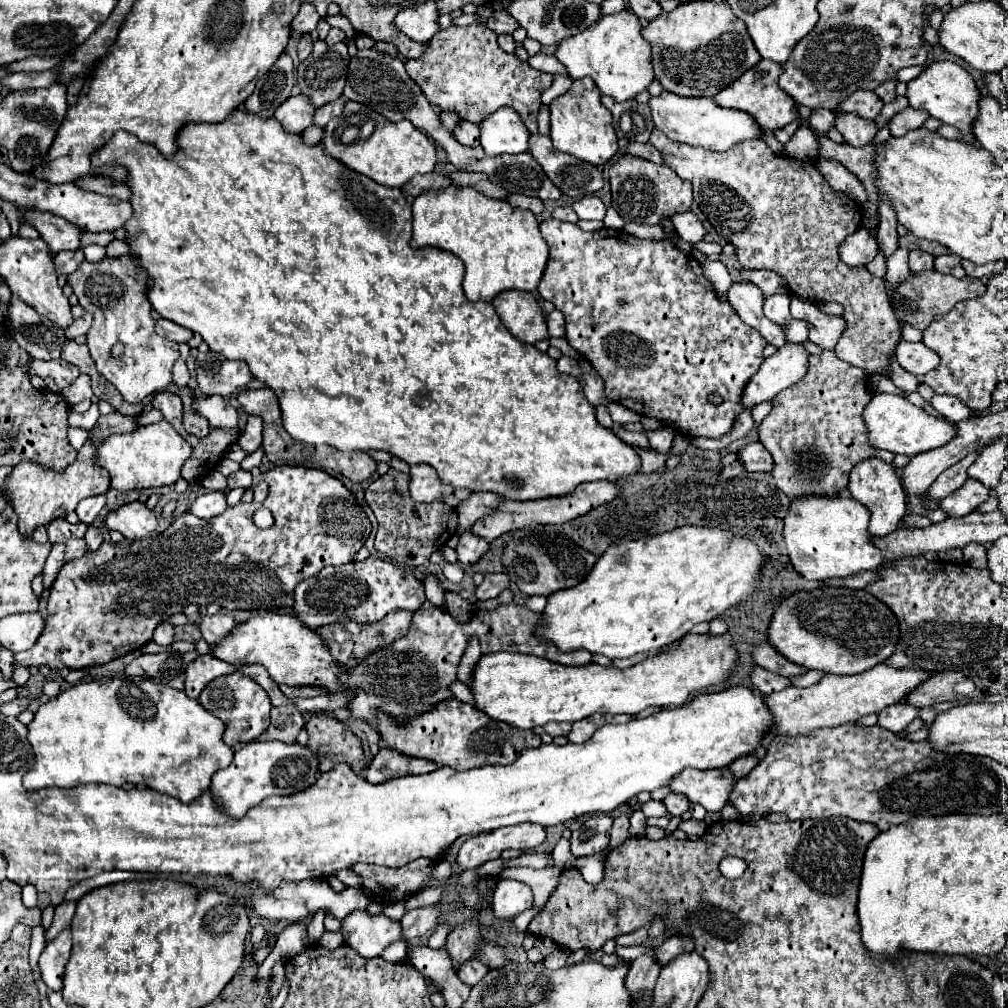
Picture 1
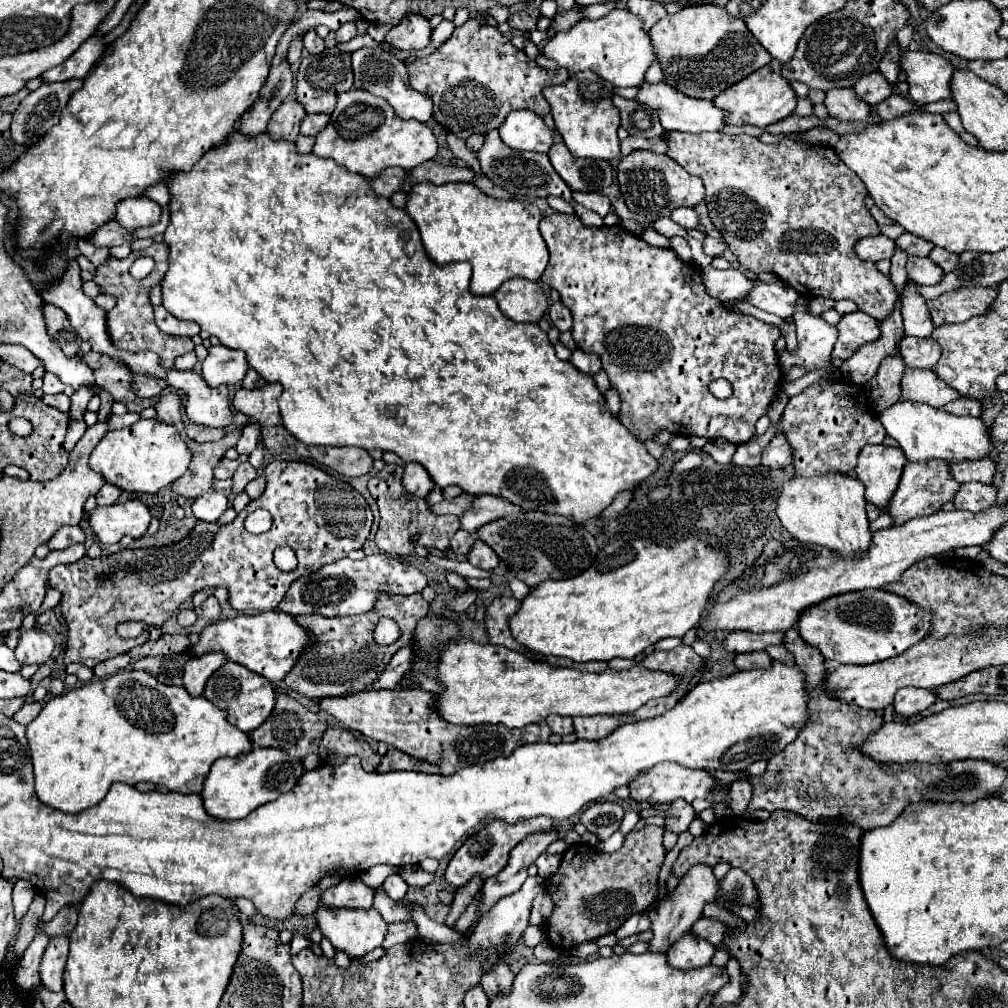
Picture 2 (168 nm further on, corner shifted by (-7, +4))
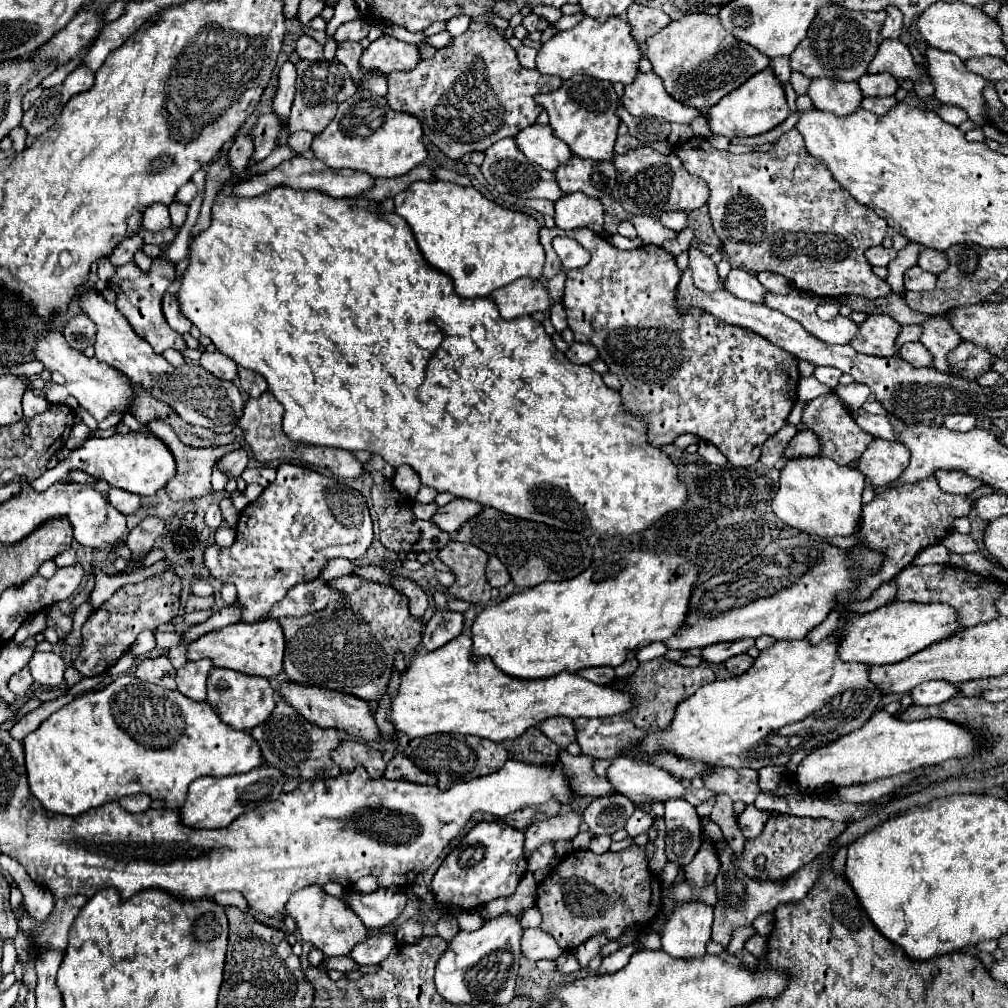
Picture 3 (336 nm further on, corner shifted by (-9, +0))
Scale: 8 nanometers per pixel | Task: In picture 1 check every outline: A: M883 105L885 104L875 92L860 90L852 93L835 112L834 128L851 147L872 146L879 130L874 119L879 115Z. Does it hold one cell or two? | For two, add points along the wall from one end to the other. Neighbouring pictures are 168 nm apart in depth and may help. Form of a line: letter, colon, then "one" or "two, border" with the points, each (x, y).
A: two, border (836, 111), (843, 114), (852, 112), (855, 115), (873, 120)

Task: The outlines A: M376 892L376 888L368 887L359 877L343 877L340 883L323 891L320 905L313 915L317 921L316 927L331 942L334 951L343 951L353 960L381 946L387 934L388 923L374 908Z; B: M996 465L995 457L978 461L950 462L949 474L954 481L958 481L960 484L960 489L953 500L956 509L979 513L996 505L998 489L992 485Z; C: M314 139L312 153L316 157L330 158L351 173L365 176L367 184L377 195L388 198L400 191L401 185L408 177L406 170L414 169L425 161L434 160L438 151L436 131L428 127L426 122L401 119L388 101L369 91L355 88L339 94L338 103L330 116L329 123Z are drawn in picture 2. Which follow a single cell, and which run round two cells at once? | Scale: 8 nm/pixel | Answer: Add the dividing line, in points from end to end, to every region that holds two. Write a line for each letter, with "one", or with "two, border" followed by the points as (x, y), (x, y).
A: two, border (320, 904), (357, 909), (373, 908)
B: two, border (960, 484), (977, 481), (991, 485)
C: two, border (405, 170), (396, 166), (389, 166), (382, 168), (367, 179)

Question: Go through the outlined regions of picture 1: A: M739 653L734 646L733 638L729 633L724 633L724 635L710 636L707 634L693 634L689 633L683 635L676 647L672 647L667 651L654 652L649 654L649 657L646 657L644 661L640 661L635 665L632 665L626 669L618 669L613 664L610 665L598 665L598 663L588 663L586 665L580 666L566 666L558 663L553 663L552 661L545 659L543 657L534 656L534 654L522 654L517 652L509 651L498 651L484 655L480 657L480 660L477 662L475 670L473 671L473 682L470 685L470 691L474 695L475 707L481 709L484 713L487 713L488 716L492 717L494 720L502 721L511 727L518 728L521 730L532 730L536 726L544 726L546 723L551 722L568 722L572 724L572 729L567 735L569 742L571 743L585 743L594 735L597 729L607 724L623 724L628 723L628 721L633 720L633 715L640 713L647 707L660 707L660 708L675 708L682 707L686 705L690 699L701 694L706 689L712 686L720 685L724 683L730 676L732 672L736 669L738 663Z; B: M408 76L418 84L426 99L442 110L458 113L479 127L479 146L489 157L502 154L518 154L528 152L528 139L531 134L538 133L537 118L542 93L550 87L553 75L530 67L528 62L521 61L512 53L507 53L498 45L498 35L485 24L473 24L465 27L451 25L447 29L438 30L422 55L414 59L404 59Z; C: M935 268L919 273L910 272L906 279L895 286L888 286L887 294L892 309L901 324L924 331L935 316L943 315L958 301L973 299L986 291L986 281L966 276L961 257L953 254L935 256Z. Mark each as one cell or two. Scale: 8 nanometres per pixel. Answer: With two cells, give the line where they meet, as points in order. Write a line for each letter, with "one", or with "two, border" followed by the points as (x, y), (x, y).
A: two, border (631, 716), (622, 713), (615, 715), (594, 713), (570, 723)
B: two, border (478, 124), (495, 109), (507, 105), (517, 113), (531, 133)
C: two, border (934, 270), (951, 274), (957, 278), (965, 276)

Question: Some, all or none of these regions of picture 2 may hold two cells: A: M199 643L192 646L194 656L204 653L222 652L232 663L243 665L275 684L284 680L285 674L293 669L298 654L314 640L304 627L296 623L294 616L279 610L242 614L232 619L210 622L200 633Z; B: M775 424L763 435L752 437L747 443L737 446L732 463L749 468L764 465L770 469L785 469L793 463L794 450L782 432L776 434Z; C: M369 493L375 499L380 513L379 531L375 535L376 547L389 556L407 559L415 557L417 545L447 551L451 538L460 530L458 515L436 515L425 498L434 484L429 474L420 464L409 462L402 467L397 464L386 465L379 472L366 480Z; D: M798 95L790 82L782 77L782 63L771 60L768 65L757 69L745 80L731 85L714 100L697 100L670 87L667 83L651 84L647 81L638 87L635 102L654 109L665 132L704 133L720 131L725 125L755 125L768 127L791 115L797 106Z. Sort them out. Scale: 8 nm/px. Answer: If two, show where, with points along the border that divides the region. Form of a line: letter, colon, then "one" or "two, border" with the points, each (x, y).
A: one
B: two, border (775, 433), (761, 452), (762, 463)
C: two, border (404, 467), (400, 476), (400, 483), (413, 495), (423, 498)
D: two, border (713, 100), (712, 102), (725, 113), (723, 121), (726, 124)

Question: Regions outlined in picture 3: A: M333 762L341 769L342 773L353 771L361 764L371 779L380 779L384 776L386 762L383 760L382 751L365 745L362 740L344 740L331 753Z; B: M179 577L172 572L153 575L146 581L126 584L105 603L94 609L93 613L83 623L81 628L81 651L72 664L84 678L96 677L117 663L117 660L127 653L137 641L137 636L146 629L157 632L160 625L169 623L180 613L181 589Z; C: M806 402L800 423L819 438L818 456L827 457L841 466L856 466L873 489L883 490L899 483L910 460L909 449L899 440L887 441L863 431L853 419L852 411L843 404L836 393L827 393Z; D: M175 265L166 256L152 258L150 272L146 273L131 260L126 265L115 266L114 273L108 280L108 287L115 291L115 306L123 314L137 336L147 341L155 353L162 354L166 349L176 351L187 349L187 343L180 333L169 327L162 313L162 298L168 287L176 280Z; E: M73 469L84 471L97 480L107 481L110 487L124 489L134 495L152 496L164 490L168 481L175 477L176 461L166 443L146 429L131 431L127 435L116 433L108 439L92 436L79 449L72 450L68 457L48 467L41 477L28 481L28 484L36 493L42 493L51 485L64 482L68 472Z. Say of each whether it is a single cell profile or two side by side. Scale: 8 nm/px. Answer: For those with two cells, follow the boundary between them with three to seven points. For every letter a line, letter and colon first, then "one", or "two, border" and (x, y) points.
A: one
B: one
C: two, border (876, 438), (864, 449), (855, 462), (856, 465)
D: one
E: one

